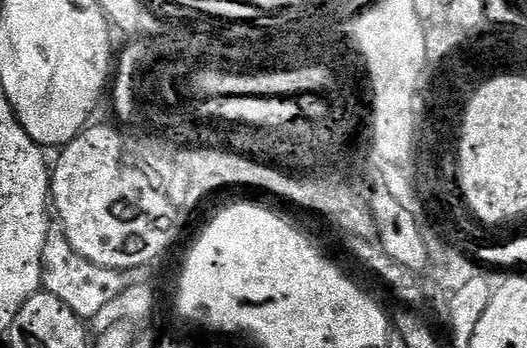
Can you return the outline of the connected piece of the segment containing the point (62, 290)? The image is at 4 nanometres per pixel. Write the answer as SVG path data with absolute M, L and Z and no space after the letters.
M51 231L50 237L44 242L42 288L60 298L60 302L64 302L64 306L68 306L68 310L72 310L82 320L93 321L94 316L98 315L108 302L121 295L127 285L127 273L88 262L88 258L72 250L72 242L68 242L62 231Z

